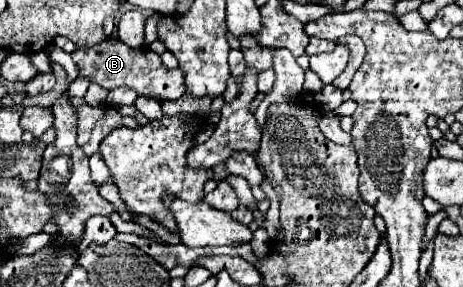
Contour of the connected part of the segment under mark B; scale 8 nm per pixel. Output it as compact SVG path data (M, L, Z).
M107 39L93 47L73 51L73 59L79 67L79 75L89 79L91 83L99 83L105 89L115 89L119 85L127 85L139 95L157 97L157 99L179 99L185 93L185 77L181 69L167 69L161 63L161 57L151 49L131 49L119 39Z

